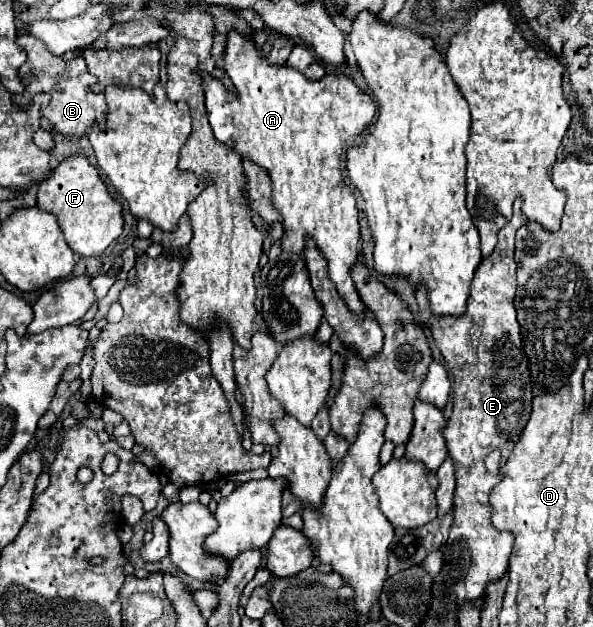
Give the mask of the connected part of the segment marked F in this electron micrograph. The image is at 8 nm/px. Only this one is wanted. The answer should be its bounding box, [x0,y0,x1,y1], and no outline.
[38,155,124,257]

